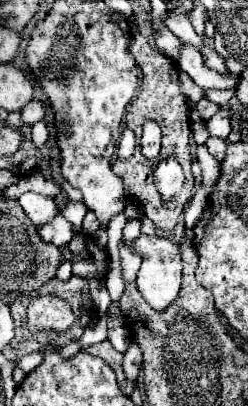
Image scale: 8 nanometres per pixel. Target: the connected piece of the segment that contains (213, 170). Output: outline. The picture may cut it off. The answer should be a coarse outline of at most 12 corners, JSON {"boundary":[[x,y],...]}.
{"boundary":[[197,146],[197,162],[203,172],[203,188],[207,194],[219,178],[221,164],[207,152]]}

